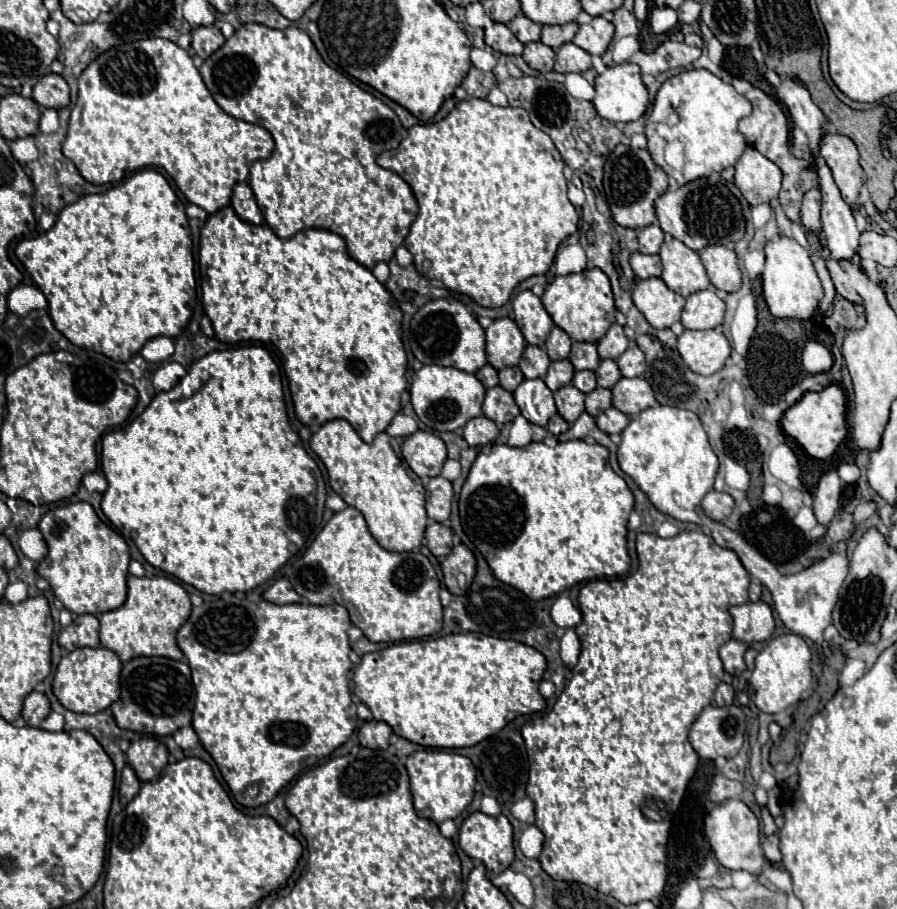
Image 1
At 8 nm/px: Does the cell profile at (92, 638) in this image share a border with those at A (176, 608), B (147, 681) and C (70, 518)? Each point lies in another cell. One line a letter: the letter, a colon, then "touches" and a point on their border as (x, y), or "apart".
A: touches (99, 630)
B: apart
C: touches (87, 613)

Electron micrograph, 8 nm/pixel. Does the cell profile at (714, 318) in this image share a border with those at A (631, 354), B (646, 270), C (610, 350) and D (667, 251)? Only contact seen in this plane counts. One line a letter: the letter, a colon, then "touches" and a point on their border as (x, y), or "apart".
A: apart
B: apart
C: apart
D: touches (698, 291)

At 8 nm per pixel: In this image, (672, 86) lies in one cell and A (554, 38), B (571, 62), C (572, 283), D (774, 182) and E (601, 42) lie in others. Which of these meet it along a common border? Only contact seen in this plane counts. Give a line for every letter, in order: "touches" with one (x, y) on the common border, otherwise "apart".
A: apart
B: apart
C: apart
D: touches (739, 157)
E: apart

